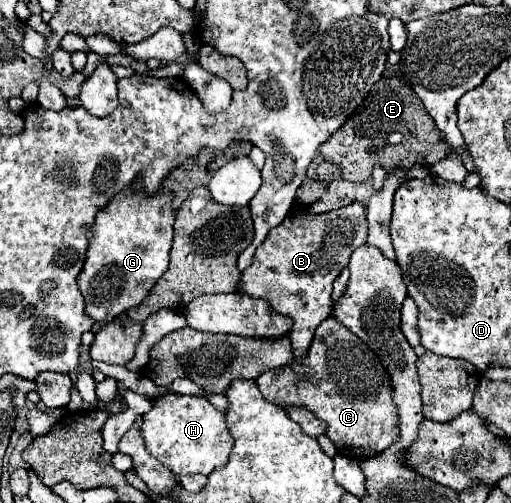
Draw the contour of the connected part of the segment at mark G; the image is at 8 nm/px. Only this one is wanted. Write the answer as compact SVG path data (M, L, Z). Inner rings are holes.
M124 192L124 196L116 196L116 200L108 204L108 212L100 212L100 216L96 216L92 248L88 248L88 260L84 264L84 272L80 274L80 292L84 292L88 316L92 316L96 322L104 322L138 306L148 296L156 280L168 270L168 254L174 234L172 224L172 196L152 196L152 200L140 200L136 192Z

